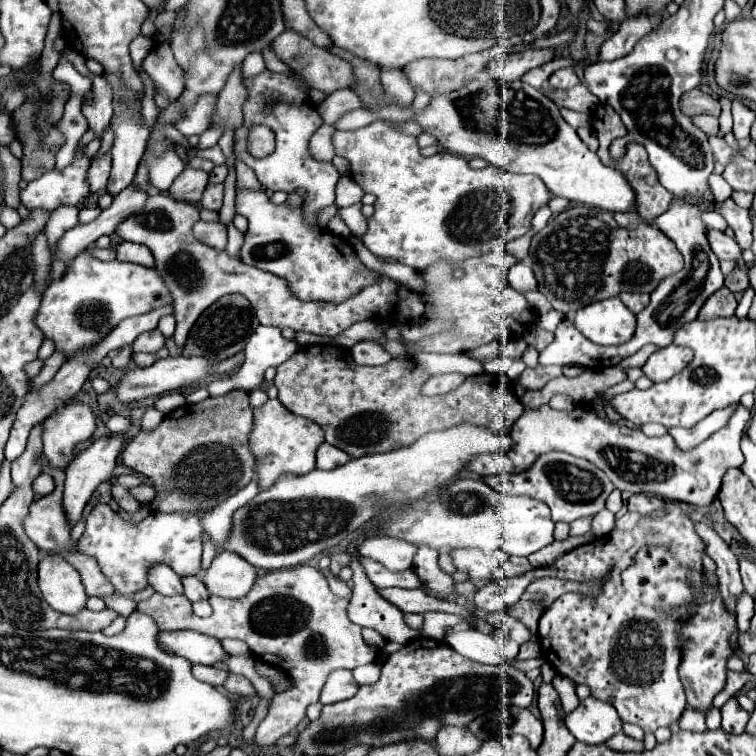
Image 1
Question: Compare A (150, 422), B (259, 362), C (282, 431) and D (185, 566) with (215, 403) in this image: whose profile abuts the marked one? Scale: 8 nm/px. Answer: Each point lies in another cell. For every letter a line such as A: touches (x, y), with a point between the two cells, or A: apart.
A: touches (154, 427)
B: touches (231, 390)
C: touches (248, 444)
D: touches (175, 512)

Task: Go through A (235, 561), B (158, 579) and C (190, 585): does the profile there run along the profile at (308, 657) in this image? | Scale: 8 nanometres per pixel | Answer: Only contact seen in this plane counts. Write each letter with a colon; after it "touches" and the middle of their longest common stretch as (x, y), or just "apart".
A: touches (241, 596)
B: touches (167, 595)
C: touches (186, 598)

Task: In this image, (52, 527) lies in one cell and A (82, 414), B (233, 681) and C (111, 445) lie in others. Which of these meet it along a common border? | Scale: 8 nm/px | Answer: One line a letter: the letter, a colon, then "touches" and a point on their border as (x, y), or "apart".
A: touches (50, 463)
B: apart
C: touches (62, 500)

